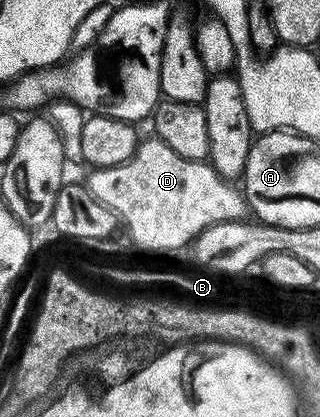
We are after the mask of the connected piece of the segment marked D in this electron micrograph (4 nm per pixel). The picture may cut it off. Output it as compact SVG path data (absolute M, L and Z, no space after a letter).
M155 135L141 140L136 146L134 155L126 159L126 163L118 163L114 167L92 169L89 172L86 187L98 201L106 201L110 206L120 209L125 220L132 225L132 233L143 245L159 246L163 251L175 251L188 239L198 236L212 225L221 222L239 222L246 213L246 202L241 190L235 184L221 177L208 161L191 161L182 159L175 151L170 151L166 143Z

